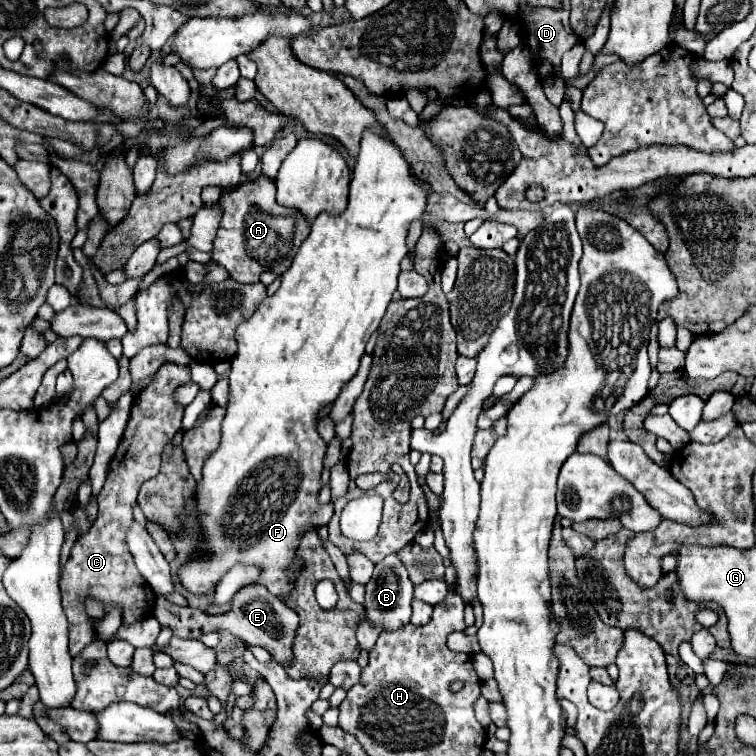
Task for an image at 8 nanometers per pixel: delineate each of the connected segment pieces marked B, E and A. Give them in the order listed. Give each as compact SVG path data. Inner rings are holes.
M398 554L386 556L380 564L374 566L372 582L366 586L366 616L374 626L384 626L384 630L396 630L410 622L412 614L412 600L414 600L414 586L408 578L406 566L398 558Z
M264 586L242 588L234 594L232 602L234 602L232 612L226 612L226 614L220 614L220 616L208 616L208 620L194 620L194 622L158 620L158 622L160 622L160 626L168 626L174 632L174 636L178 636L178 638L200 638L206 632L228 630L230 634L244 640L246 644L266 648L278 664L290 666L292 660L294 660L292 644L294 644L294 636L296 636L298 622L300 622L298 614L292 608L288 608L282 600L272 598L272 594L268 594L268 590L264 590Z
M258 176L256 180L242 184L238 190L230 190L220 198L224 216L214 238L212 260L222 266L236 282L258 282L262 272L284 274L300 244L310 234L310 222L292 208L284 208L276 202L274 182ZM274 254L274 258L272 258Z

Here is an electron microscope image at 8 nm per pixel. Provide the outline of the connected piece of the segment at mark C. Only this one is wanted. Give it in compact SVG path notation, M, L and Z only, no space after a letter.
M162 366L156 372L156 378L152 386L144 388L132 402L130 420L124 432L124 438L114 454L114 460L110 462L110 472L106 478L106 484L98 496L98 518L94 526L88 530L88 534L82 534L72 554L64 566L62 578L60 578L60 590L62 590L62 608L68 618L68 632L70 632L70 654L76 656L88 646L94 638L92 620L82 610L82 598L92 596L106 602L108 610L114 606L122 606L124 610L124 624L132 624L140 618L146 618L152 614L154 600L152 600L152 588L140 572L136 570L136 564L132 562L132 554L128 554L128 546L124 542L124 530L128 530L128 522L132 520L132 504L138 498L140 486L156 476L160 472L160 458L164 446L176 436L182 424L182 408L174 404L174 390L182 384L190 382L190 370L188 366Z

